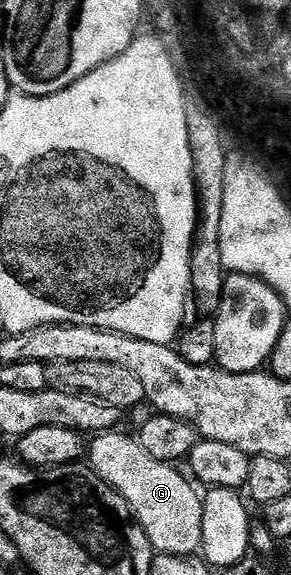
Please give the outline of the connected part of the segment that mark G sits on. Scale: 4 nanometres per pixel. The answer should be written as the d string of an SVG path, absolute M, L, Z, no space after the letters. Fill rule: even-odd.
M122 430L97 433L88 444L88 464L105 484L112 486L122 495L124 502L128 502L134 519L144 530L155 553L164 556L193 556L201 549L203 497L200 492L198 496L199 489L189 479L186 481L174 464L165 464L152 458L152 454L148 454L148 450L144 450L144 446L140 446L133 435L125 436Z

